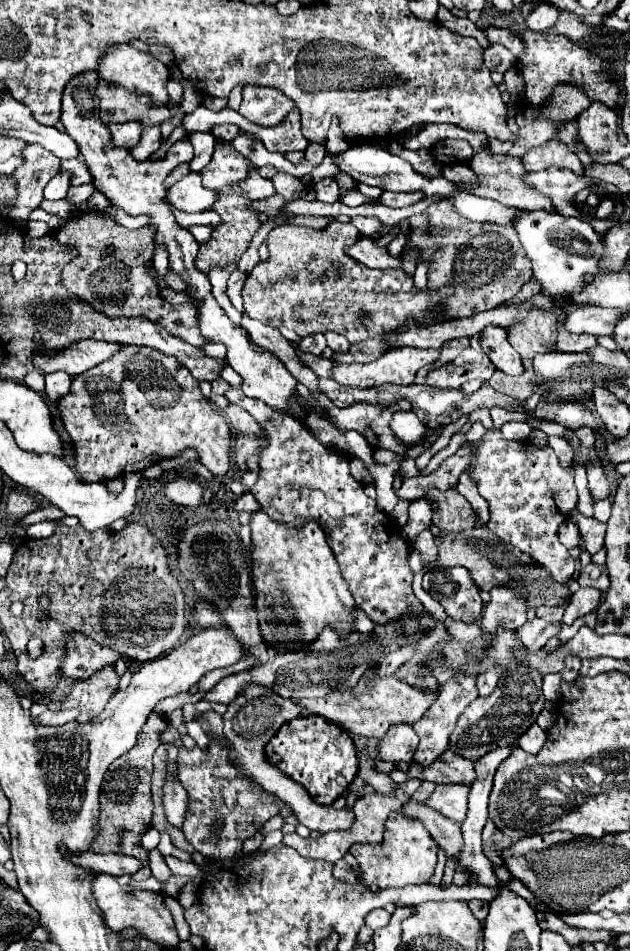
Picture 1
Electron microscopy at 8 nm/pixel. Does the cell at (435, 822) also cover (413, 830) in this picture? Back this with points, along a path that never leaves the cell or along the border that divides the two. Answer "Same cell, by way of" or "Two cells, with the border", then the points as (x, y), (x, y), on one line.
Two cells, with the border (403, 809), (404, 814), (420, 819), (420, 822), (424, 823), (427, 831), (431, 833), (432, 838), (435, 839), (439, 847)

